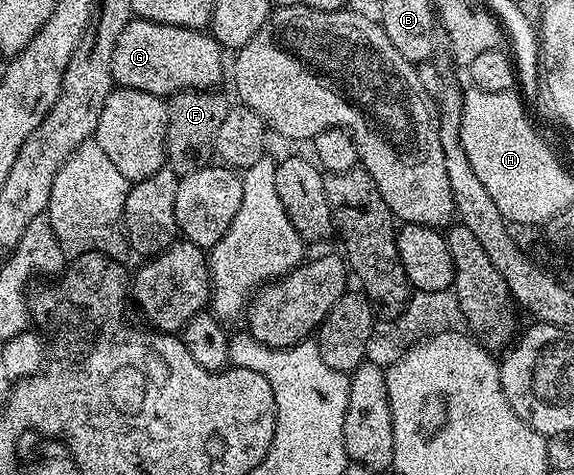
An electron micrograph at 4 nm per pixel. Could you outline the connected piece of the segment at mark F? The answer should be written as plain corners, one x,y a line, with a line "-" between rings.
220,90
179,91
168,100
169,120
167,121
167,137
165,138
165,162
180,177
187,173
195,173
195,169
210,166
215,159
215,136
223,125
231,106
231,100
220,95

